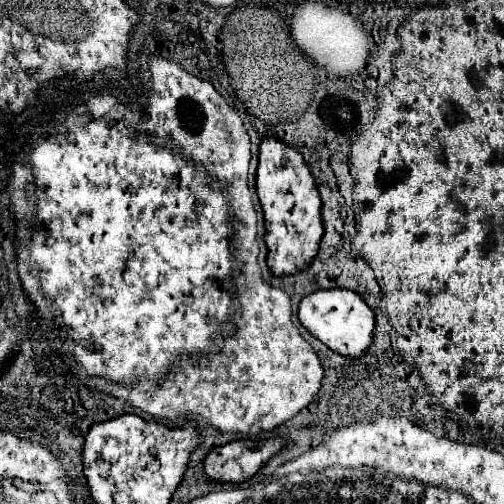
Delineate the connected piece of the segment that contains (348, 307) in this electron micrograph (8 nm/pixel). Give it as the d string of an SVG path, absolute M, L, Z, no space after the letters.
M330 288L330 290L318 290L314 294L308 294L300 302L298 310L300 324L322 344L326 344L330 350L358 358L366 352L366 346L372 344L372 332L374 332L374 312L364 302L364 298L346 288Z

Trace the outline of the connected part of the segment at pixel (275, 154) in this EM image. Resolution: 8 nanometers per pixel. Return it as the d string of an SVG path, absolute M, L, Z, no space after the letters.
M266 138L260 146L256 192L266 218L264 240L268 246L266 262L270 272L274 276L286 276L306 270L318 252L324 226L320 218L322 202L302 154L276 138Z

